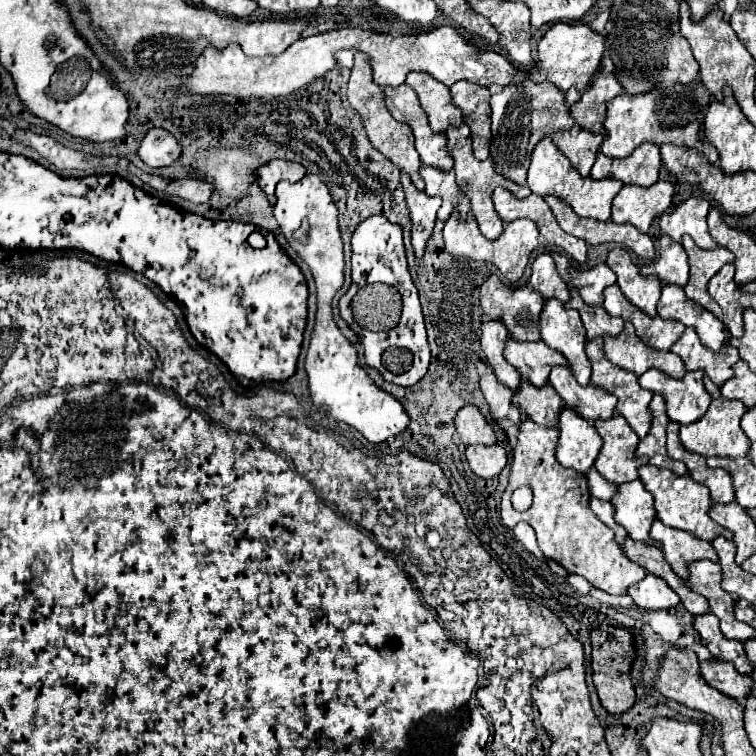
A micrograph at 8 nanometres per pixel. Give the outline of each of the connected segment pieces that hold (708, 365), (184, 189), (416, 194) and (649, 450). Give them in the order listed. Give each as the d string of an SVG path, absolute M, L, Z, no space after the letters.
M689 326L683 336L671 346L671 352L683 358L687 370L703 370L717 386L733 376L733 370L727 362L721 362L713 350L701 344L697 332Z
M185 178L185 180L173 180L167 184L165 192L185 198L193 204L203 204L211 198L213 194L213 184L203 182L203 180L193 180L193 178Z
M401 172L401 186L405 192L405 200L407 200L407 206L411 212L411 222L413 222L411 244L413 244L415 256L421 258L425 252L425 244L433 232L435 214L441 206L441 198L439 196L427 196L425 192L417 190L405 172Z
M655 392L653 400L649 404L651 404L651 418L653 418L651 420L651 430L643 440L639 440L635 454L647 456L649 464L667 468L673 474L681 476L681 474L687 472L685 464L667 458L667 450L665 450L665 440L667 440L665 428L669 424L669 418L667 418L667 412L665 412L665 400L663 400L663 396L659 392Z

